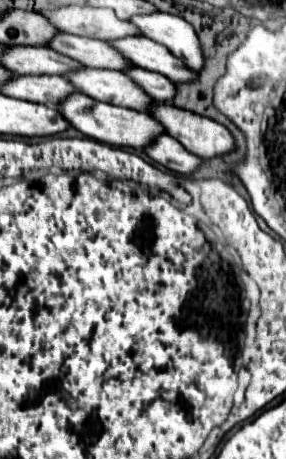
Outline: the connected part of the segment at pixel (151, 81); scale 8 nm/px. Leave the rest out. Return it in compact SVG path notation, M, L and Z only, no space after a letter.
M126 67L124 73L146 91L156 101L172 101L174 97L174 83L166 79L164 75L158 75L154 71L146 71L142 67Z

